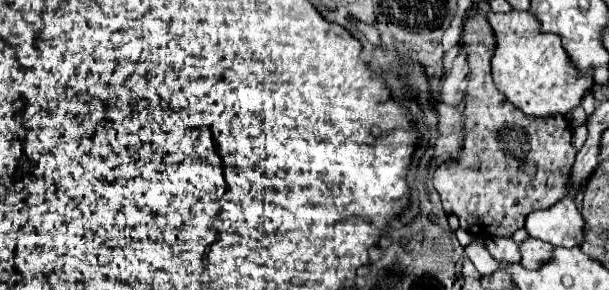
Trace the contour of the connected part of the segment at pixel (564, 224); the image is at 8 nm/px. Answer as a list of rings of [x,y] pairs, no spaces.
[[[567,196],[545,212],[533,212],[525,222],[527,232],[533,238],[549,242],[553,246],[581,246],[585,220],[575,206],[575,198]]]

